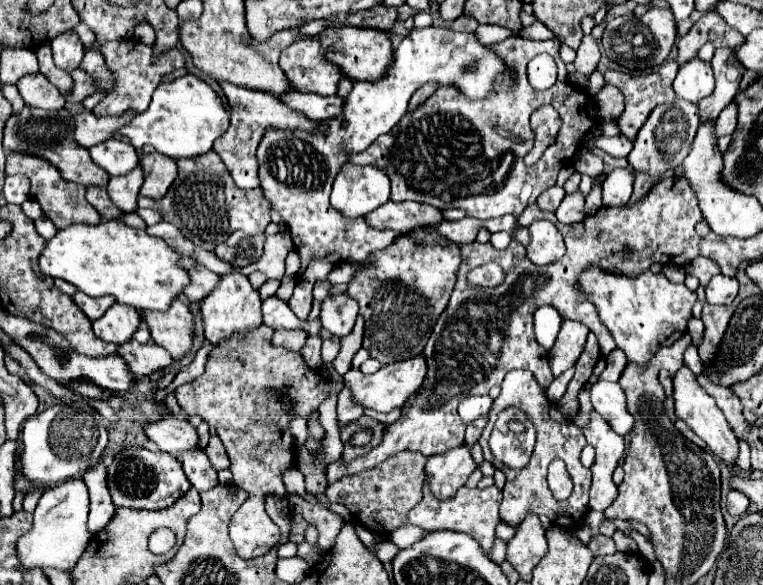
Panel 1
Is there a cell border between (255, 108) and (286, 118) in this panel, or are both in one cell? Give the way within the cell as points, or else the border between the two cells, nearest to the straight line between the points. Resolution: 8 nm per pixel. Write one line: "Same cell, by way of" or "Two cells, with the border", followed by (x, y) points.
Same cell, by way of (270, 107)

